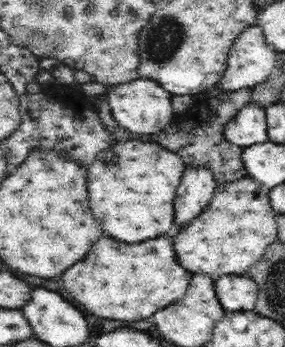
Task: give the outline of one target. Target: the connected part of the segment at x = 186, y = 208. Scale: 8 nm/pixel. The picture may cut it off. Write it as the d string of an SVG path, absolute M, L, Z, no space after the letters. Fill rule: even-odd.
M204 166L186 168L182 184L178 186L174 198L174 210L176 210L174 222L180 226L198 218L202 210L210 204L218 184L209 168Z

